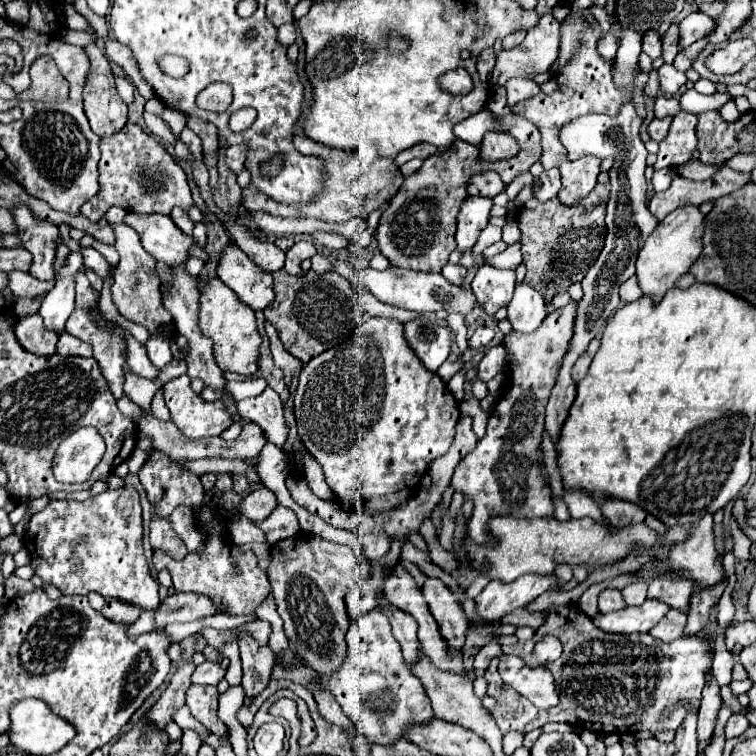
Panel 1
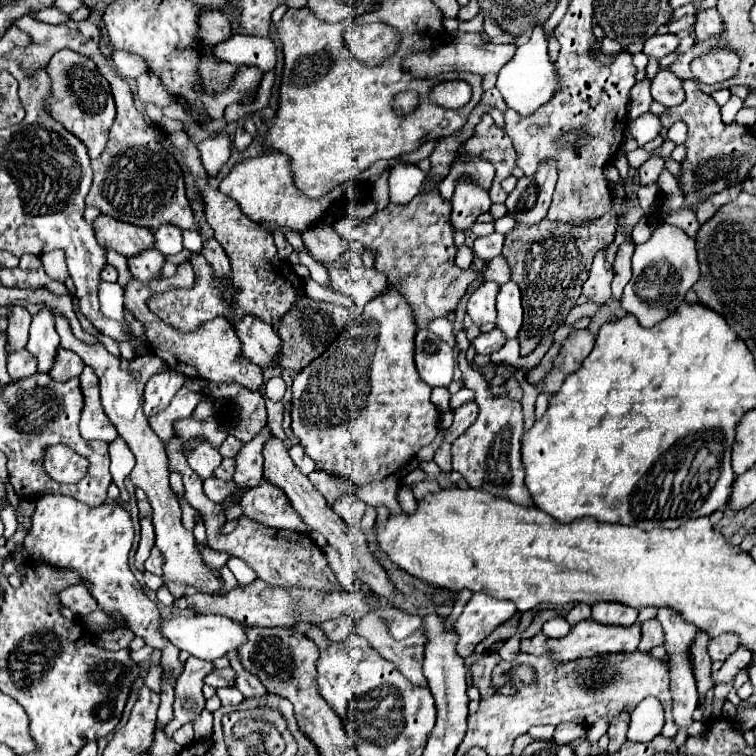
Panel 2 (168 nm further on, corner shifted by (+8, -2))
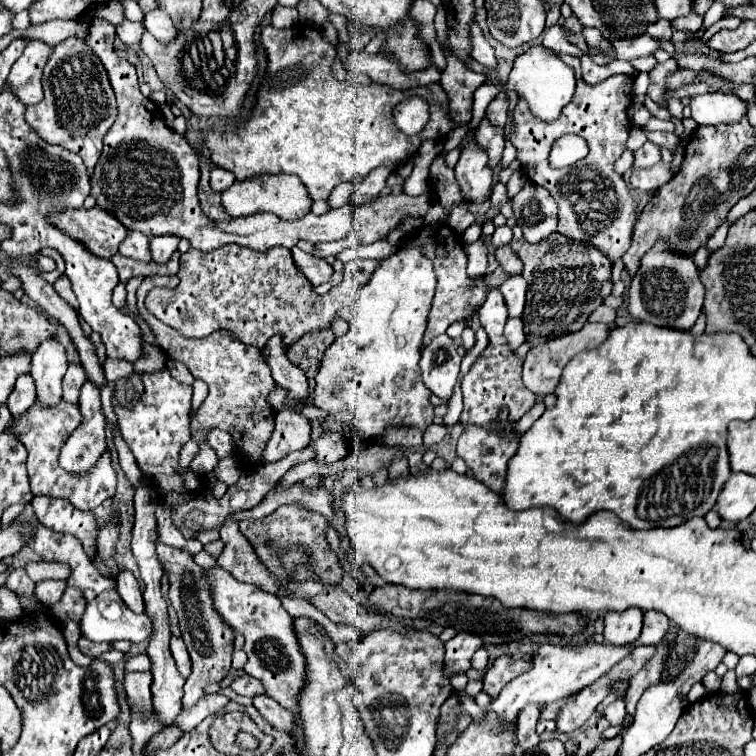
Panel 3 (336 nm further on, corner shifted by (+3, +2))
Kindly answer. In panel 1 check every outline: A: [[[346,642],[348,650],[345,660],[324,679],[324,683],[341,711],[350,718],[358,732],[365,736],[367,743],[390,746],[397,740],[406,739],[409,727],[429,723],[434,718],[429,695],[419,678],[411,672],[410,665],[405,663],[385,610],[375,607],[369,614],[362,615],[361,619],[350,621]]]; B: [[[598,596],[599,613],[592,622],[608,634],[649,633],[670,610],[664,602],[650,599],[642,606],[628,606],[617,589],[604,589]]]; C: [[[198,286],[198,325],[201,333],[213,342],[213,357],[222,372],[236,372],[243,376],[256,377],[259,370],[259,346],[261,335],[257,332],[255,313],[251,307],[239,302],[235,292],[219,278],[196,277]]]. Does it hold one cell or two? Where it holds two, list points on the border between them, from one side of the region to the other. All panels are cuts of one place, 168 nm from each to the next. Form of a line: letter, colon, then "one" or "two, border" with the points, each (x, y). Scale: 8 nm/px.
A: one
B: two, border (628, 606), (622, 609), (599, 613)
C: one

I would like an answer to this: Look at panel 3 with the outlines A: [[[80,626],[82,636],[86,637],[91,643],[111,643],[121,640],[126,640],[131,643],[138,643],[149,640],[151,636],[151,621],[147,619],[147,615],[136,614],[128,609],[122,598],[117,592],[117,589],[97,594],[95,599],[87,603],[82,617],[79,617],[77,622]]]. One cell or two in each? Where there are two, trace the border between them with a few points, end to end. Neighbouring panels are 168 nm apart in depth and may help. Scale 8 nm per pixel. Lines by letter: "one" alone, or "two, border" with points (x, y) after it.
A: one

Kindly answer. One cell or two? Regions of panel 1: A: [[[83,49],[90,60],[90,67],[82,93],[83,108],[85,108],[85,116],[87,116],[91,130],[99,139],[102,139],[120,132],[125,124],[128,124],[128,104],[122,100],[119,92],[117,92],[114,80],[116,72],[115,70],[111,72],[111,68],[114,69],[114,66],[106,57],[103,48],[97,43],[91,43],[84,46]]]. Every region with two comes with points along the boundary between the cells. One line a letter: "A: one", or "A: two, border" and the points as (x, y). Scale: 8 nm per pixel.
A: one

